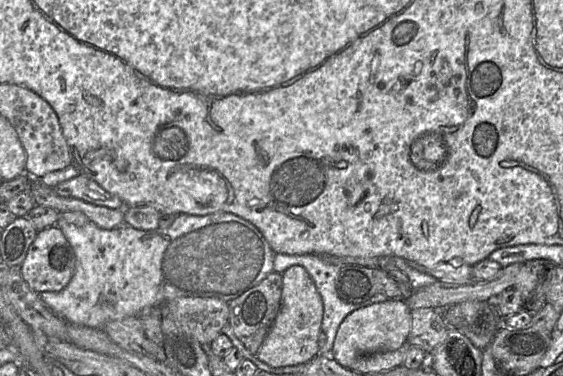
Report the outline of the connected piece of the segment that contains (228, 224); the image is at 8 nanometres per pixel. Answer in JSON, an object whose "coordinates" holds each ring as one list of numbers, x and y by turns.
{"coordinates":[[216,212,202,216,179,214,171,225,155,230,140,230,126,224,113,229,103,229,91,221,82,227,68,222,57,222,56,225,62,230,74,251,75,271,64,289,45,291,40,293,40,297,53,313,67,323,103,329,110,321,139,316,153,306,184,296,213,297,230,302,260,283,271,272,283,273,290,266,300,265,313,279,323,302,321,331,327,336,327,341,323,347,319,347,319,354,331,355,337,331,349,314,390,299,385,294,378,293,361,303,343,301,337,293,337,278,341,268,339,264,330,262,327,257,314,254,275,253,255,225,233,213]]}

